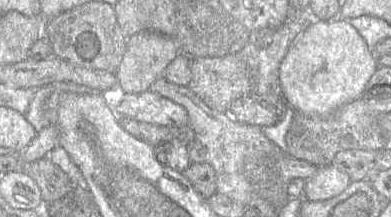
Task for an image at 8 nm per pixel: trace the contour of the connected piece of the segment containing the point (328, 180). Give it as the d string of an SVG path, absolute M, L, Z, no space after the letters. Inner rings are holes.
M335 165L322 166L306 180L303 198L310 201L327 200L341 194L351 182L349 175Z

